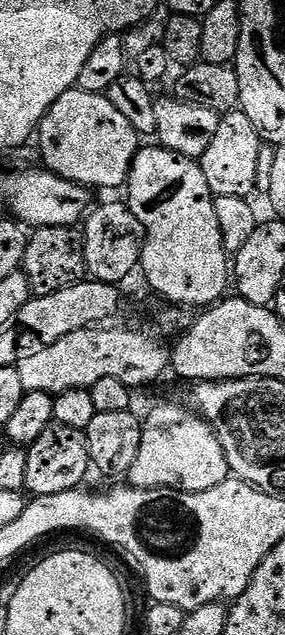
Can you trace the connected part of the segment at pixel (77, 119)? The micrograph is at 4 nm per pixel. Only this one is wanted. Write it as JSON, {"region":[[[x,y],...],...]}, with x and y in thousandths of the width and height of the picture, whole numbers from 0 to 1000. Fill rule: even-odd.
{"region":[[[253,140],[214,146],[200,159],[151,180],[130,202],[133,243],[151,243],[147,261],[309,298],[333,294],[428,296],[446,285],[474,239],[495,230],[488,213],[421,172],[340,143]]]}

